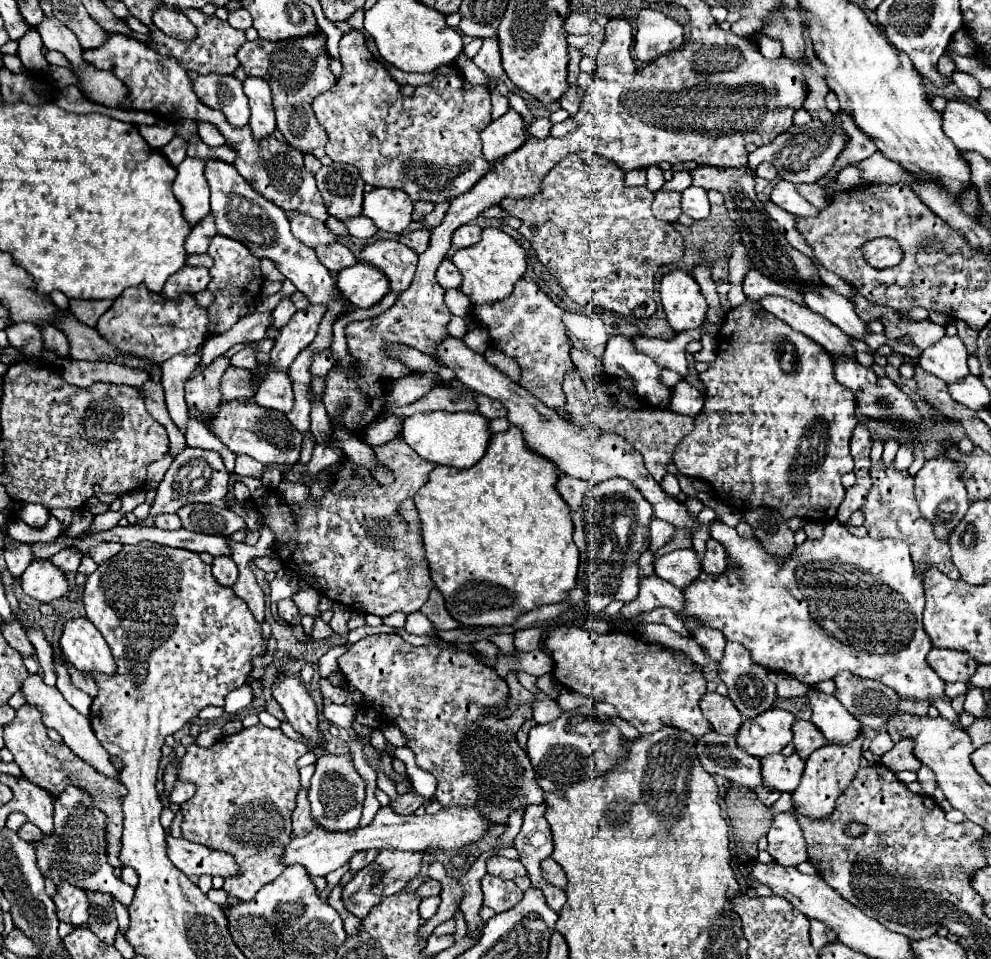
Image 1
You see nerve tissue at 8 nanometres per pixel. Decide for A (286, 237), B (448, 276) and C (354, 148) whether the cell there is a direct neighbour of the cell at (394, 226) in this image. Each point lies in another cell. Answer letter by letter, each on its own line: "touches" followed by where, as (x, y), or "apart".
A: apart
B: apart
C: touches (397, 188)

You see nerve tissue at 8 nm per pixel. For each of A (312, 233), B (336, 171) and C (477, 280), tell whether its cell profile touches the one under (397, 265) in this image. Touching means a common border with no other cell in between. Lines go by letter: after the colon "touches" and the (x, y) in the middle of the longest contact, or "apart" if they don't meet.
A: apart
B: apart
C: apart

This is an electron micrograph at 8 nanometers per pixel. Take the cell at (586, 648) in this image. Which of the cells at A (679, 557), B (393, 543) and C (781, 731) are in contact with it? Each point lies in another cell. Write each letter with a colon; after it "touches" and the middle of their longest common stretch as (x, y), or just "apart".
A: apart
B: apart
C: apart

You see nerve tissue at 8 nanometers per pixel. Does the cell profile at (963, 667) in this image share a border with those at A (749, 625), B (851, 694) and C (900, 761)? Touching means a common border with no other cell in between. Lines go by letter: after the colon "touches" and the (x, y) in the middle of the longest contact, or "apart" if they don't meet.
A: touches (931, 666)
B: apart
C: apart

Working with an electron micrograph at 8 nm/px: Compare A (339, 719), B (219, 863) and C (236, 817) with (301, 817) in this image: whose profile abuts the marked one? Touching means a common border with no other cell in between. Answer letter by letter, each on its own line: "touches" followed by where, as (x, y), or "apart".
A: apart
B: apart
C: touches (292, 811)

